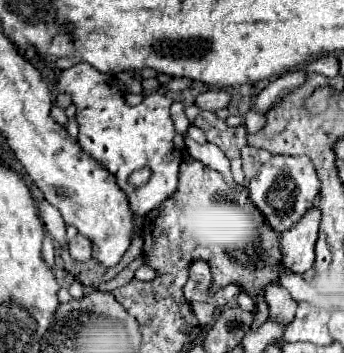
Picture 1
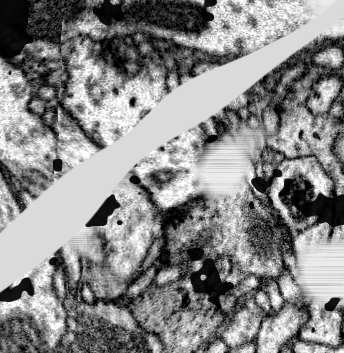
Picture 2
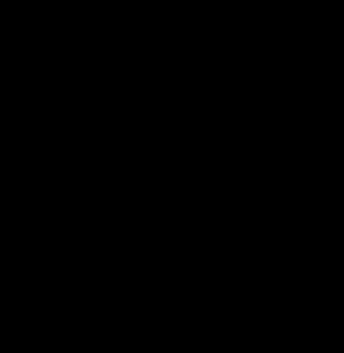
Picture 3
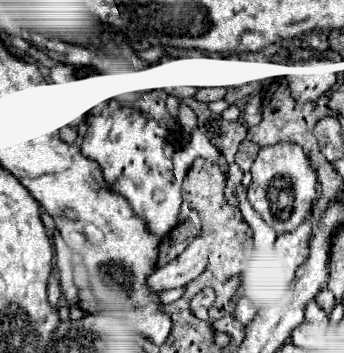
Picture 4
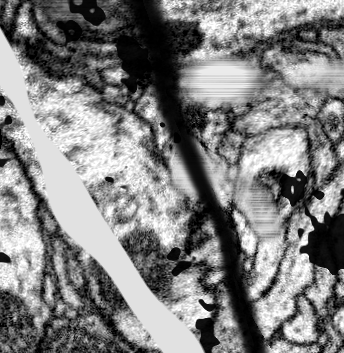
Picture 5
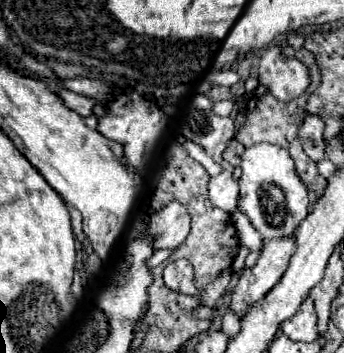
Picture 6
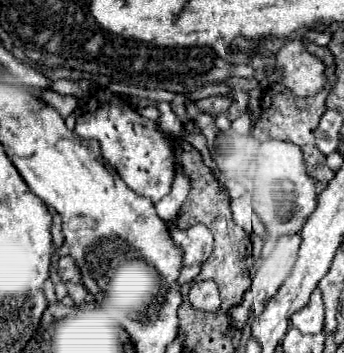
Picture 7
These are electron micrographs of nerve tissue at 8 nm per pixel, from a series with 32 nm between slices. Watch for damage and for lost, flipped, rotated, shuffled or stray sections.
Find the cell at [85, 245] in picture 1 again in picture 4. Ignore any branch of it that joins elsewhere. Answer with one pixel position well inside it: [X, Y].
[81, 276]

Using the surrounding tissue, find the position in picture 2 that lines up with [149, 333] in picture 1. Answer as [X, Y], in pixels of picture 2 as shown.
[168, 338]

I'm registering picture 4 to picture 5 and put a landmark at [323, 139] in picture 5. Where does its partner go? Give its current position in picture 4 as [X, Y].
[317, 154]

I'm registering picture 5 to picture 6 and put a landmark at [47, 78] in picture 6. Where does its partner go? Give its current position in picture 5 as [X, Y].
[82, 75]

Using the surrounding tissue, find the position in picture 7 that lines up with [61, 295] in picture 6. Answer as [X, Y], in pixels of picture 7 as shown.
[33, 293]

